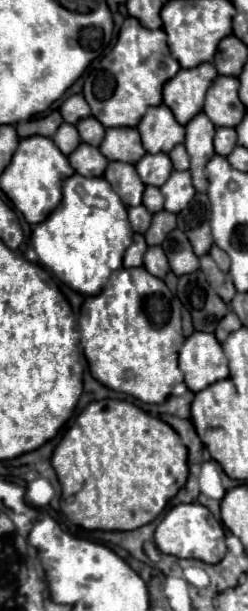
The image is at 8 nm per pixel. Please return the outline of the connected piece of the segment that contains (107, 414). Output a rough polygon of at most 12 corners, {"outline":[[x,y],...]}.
{"outline":[[93,401],[51,457],[83,529],[151,523],[185,485],[173,427]]}

